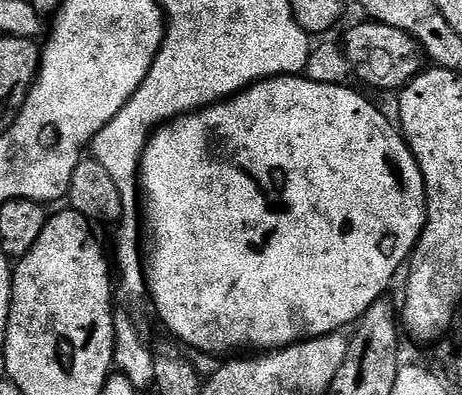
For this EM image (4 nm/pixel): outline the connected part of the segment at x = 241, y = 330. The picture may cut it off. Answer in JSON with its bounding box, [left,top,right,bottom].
[139,75,429,355]

